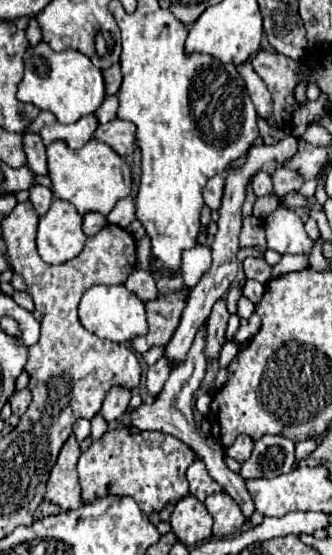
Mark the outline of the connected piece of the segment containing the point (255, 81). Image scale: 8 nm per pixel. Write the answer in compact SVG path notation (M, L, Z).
M250 61L244 63L240 67L240 77L244 79L246 83L246 89L248 89L248 95L256 107L256 113L262 117L262 119L268 119L272 115L272 97L264 85L264 81L258 77L258 73L252 69Z

